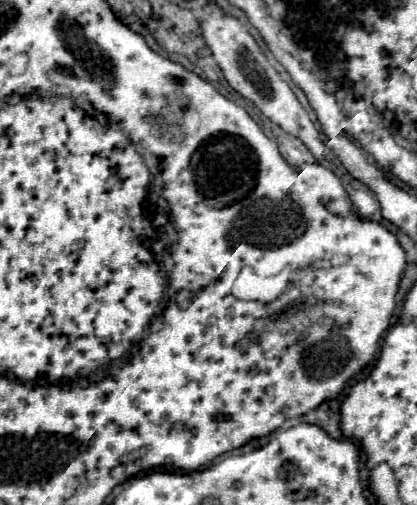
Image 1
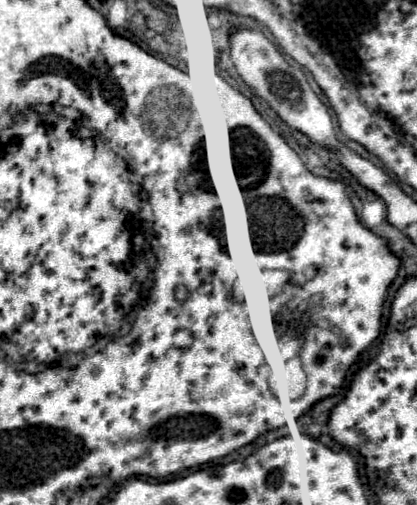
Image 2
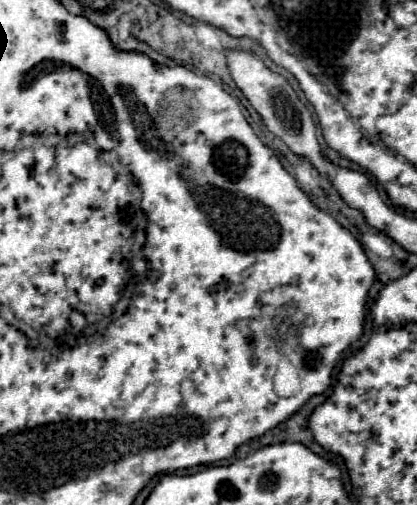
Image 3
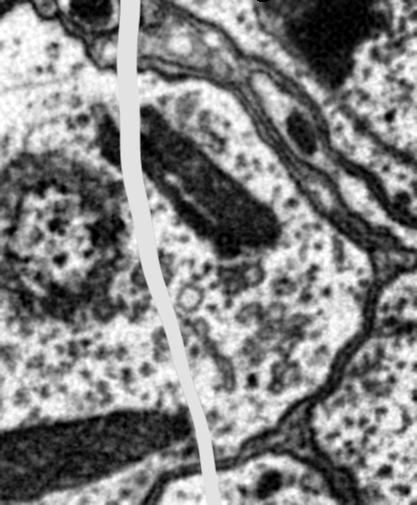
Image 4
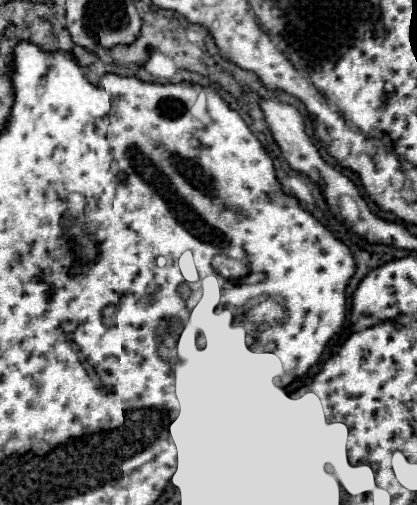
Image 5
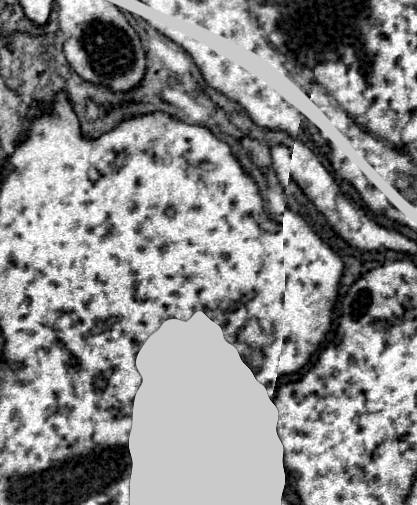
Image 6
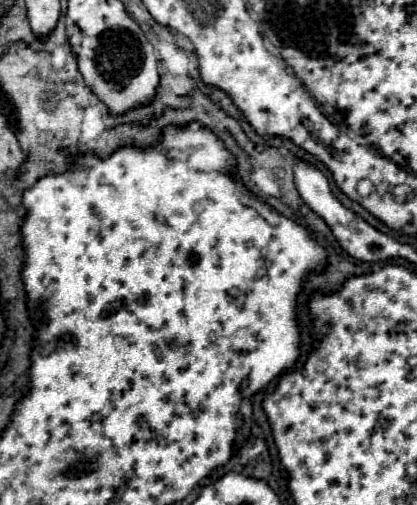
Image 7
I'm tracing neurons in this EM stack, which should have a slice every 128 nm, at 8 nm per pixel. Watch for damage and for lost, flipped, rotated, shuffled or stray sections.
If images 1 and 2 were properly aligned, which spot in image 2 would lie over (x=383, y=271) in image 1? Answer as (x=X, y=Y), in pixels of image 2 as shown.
(x=387, y=275)

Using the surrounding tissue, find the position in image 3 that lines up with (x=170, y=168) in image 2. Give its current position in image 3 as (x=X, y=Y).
(x=181, y=166)

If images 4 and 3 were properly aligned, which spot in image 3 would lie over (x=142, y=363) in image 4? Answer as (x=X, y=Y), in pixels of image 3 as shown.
(x=149, y=362)

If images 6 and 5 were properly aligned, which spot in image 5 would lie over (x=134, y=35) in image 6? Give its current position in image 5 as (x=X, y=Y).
(x=137, y=15)

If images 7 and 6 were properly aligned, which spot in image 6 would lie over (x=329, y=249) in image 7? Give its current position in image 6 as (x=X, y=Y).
(x=326, y=245)

